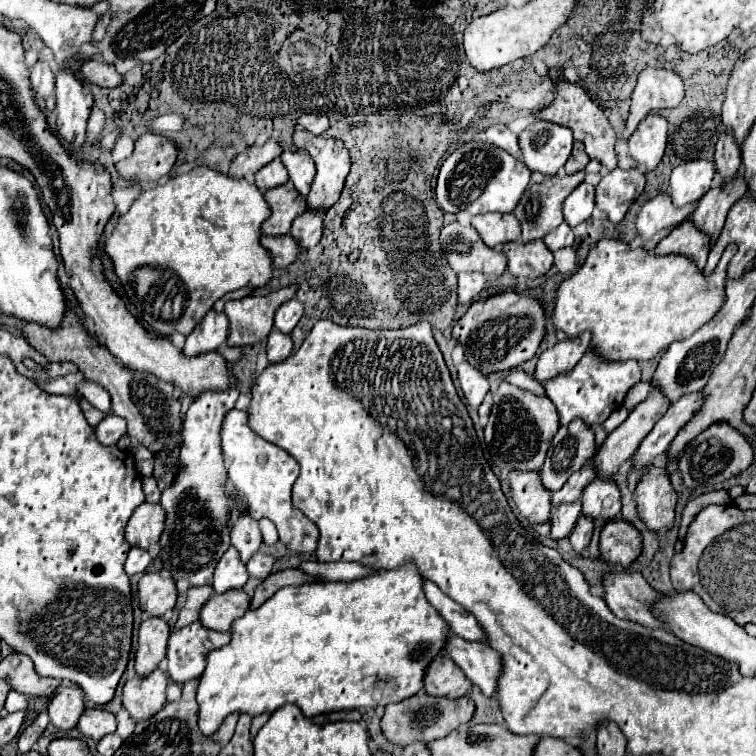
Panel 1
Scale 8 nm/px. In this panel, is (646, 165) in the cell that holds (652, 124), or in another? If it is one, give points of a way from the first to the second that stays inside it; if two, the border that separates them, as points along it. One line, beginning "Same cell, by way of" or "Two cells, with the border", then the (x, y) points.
Same cell, by way of (657, 145)

